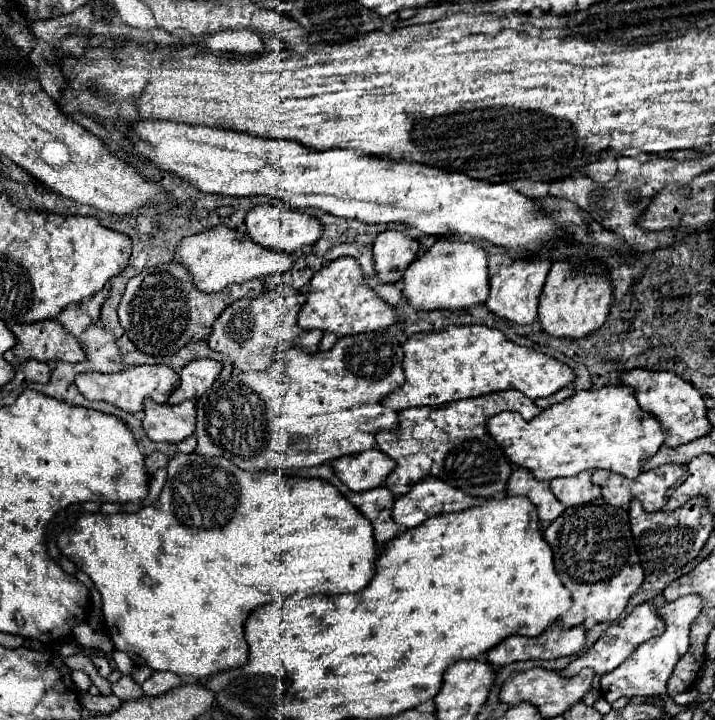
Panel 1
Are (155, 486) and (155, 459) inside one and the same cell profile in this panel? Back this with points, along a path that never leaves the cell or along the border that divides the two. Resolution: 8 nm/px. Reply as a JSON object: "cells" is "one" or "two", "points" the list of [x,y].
{"cells":"two","points":[[150,476],[153,475],[155,471],[158,471],[160,468],[167,467]]}

